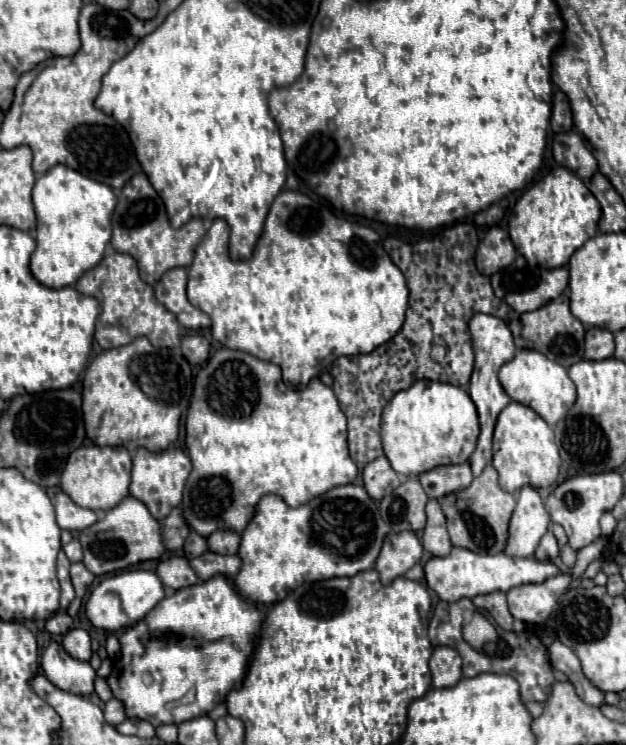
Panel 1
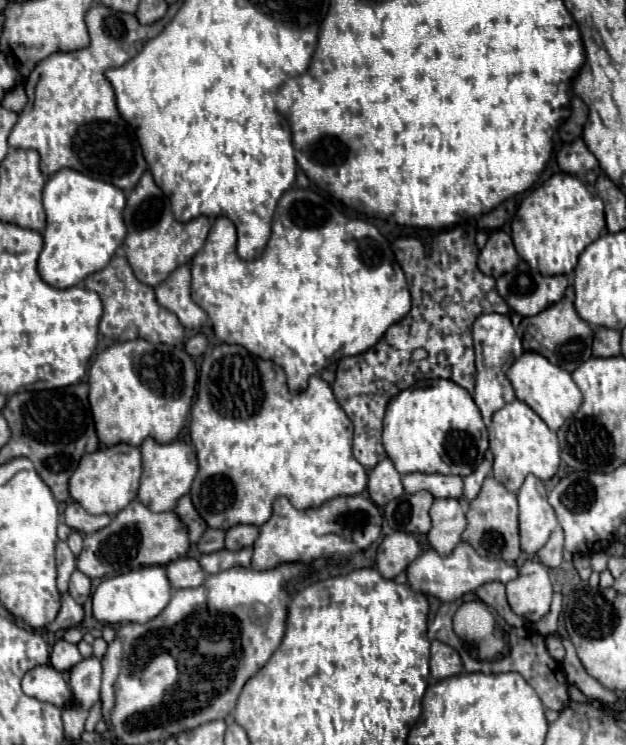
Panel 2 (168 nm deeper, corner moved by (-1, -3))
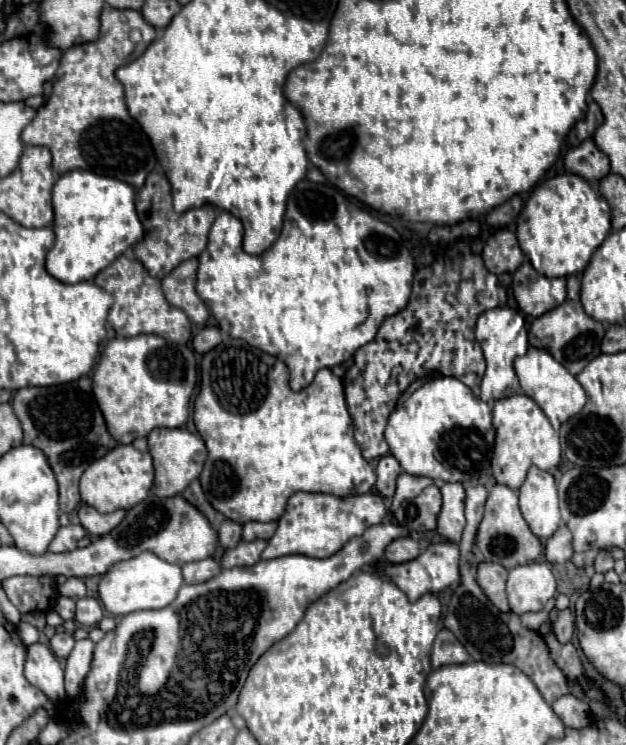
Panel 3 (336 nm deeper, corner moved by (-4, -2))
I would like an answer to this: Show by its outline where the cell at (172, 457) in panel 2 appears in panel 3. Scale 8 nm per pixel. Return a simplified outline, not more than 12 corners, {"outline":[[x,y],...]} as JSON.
{"outline":[[154,429],[150,491],[180,495],[208,455],[188,429]]}

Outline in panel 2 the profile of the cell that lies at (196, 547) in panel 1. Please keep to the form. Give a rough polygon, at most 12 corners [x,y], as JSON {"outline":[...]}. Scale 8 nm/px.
{"outline":[[207,528],[197,548],[203,554],[225,546],[225,530]]}

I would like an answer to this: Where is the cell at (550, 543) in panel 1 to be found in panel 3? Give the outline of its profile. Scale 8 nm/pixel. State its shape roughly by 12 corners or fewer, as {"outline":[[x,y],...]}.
{"outline":[[562,525],[546,543],[550,563],[572,557],[572,533]]}

